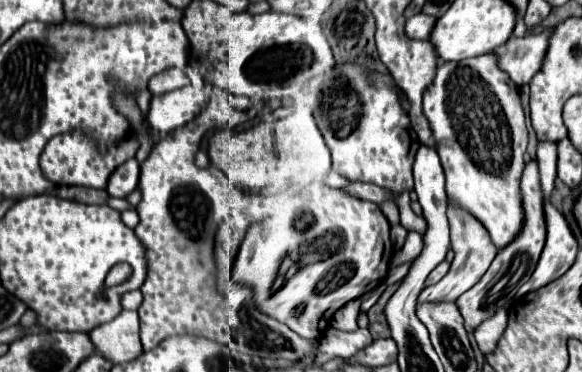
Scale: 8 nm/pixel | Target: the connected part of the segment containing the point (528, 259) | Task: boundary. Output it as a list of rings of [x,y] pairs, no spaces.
[[[535,160],[527,162],[527,166],[525,166],[523,178],[521,178],[521,194],[523,194],[523,210],[525,210],[523,230],[509,246],[499,250],[499,254],[495,256],[493,264],[483,274],[483,278],[473,288],[469,288],[465,294],[461,294],[457,298],[457,306],[465,318],[467,332],[475,332],[475,328],[483,320],[491,318],[499,306],[507,306],[509,302],[513,302],[517,290],[521,288],[521,284],[525,284],[531,278],[531,274],[537,266],[539,254],[545,244],[545,216],[543,216],[543,194],[541,194],[541,186],[539,186],[539,170],[537,170]]]

